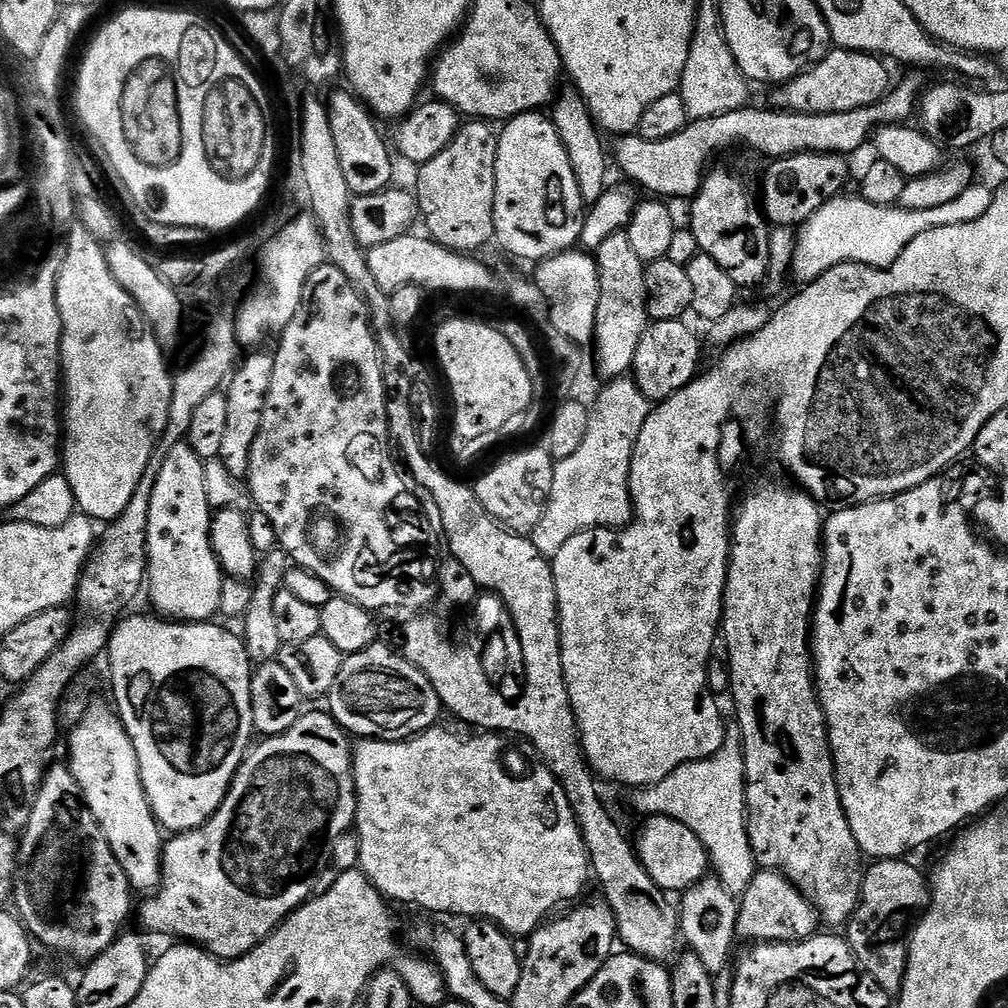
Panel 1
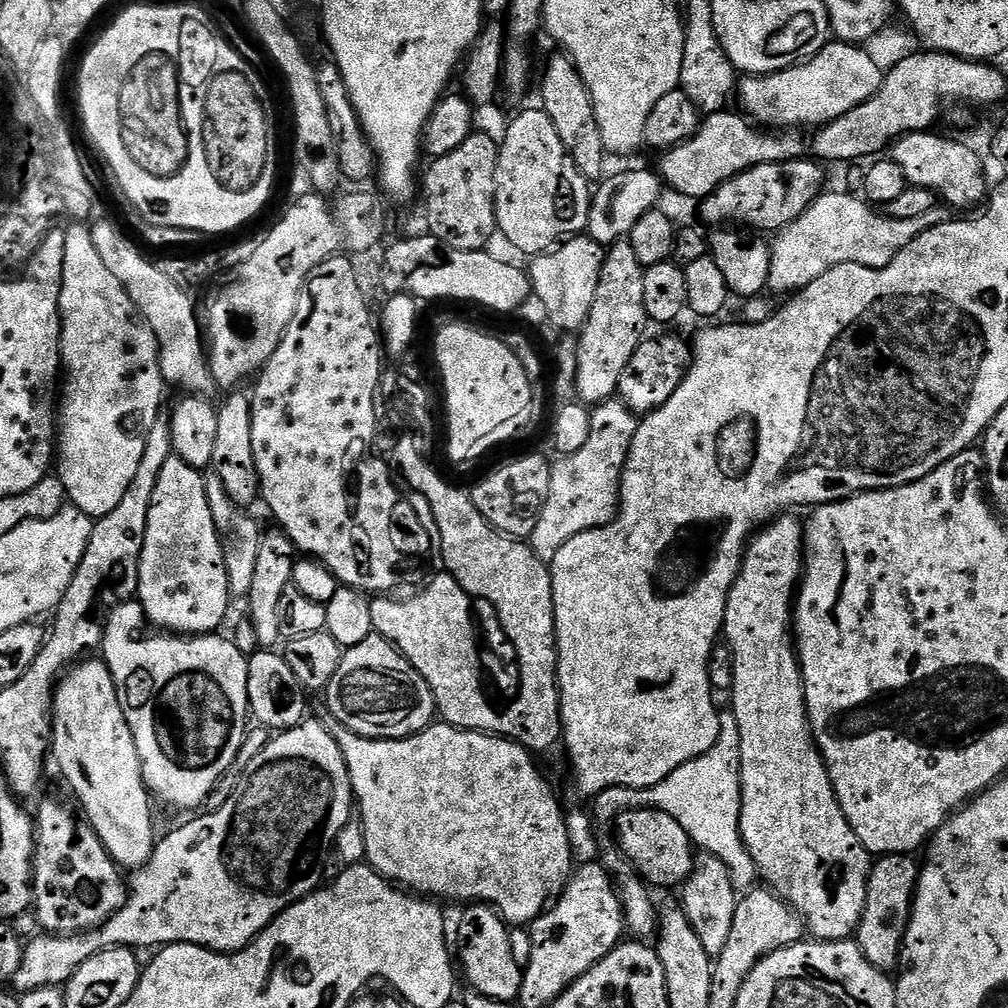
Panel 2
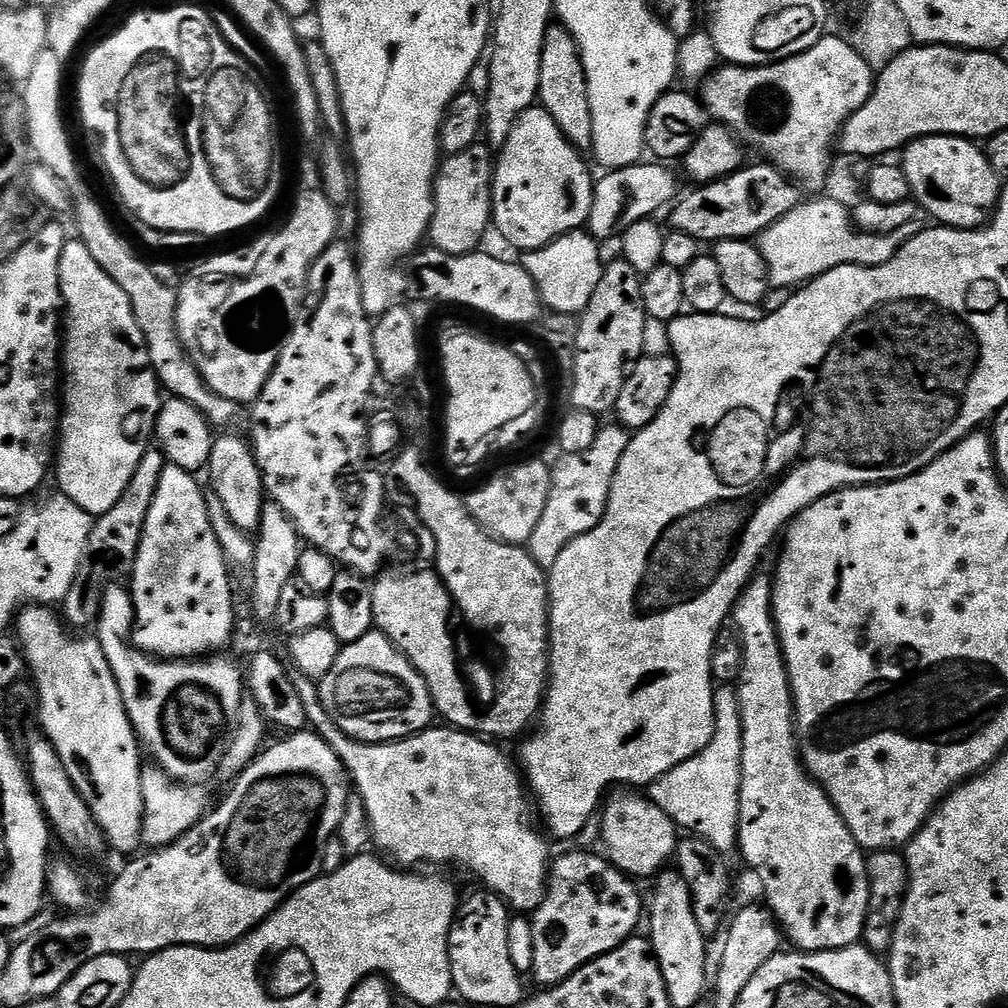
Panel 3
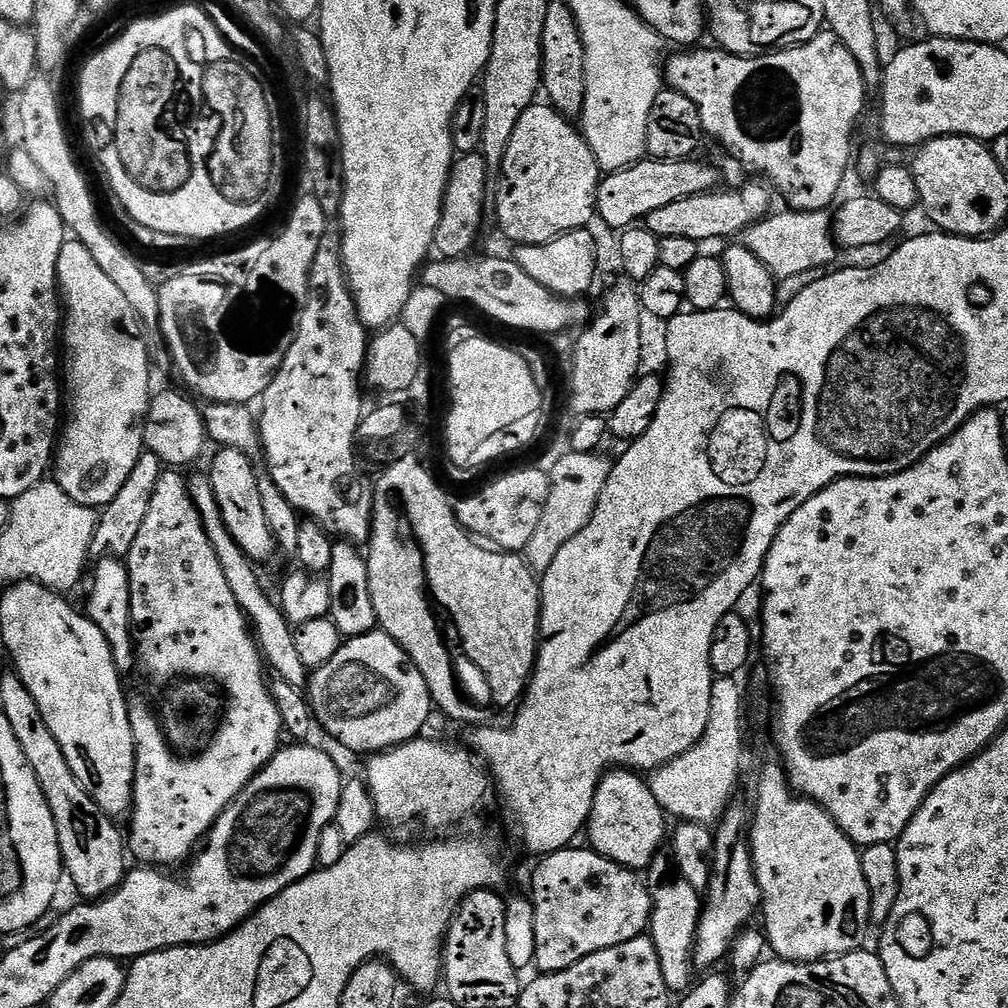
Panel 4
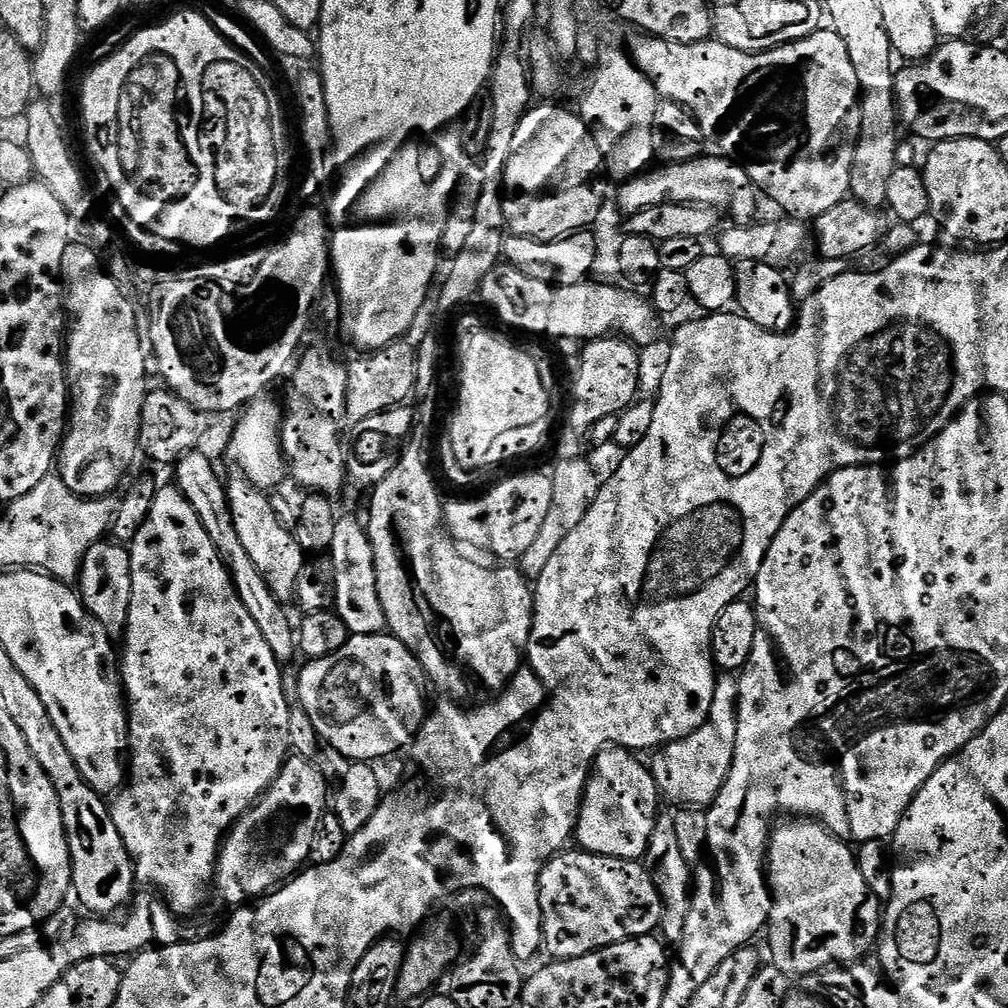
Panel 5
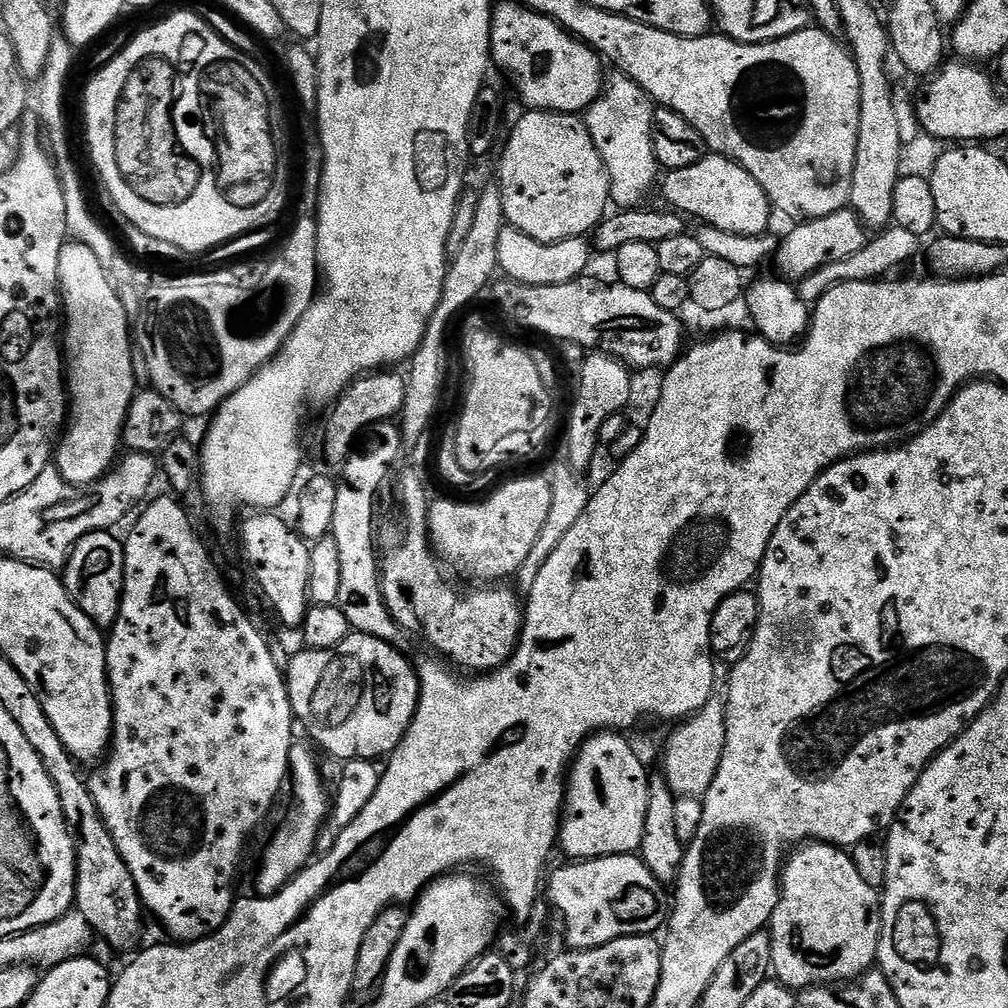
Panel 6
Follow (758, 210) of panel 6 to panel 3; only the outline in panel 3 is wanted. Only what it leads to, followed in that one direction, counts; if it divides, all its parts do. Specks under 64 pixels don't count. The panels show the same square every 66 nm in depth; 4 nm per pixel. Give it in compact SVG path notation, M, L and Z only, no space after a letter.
M641 162L639 164L631 164L630 167L624 167L620 169L613 169L604 174L604 178L597 179L592 193L591 214L589 216L588 230L598 240L617 237L621 235L626 229L636 221L649 219L656 212L664 207L672 198L677 197L678 184L673 172L668 169L667 165L660 162Z

